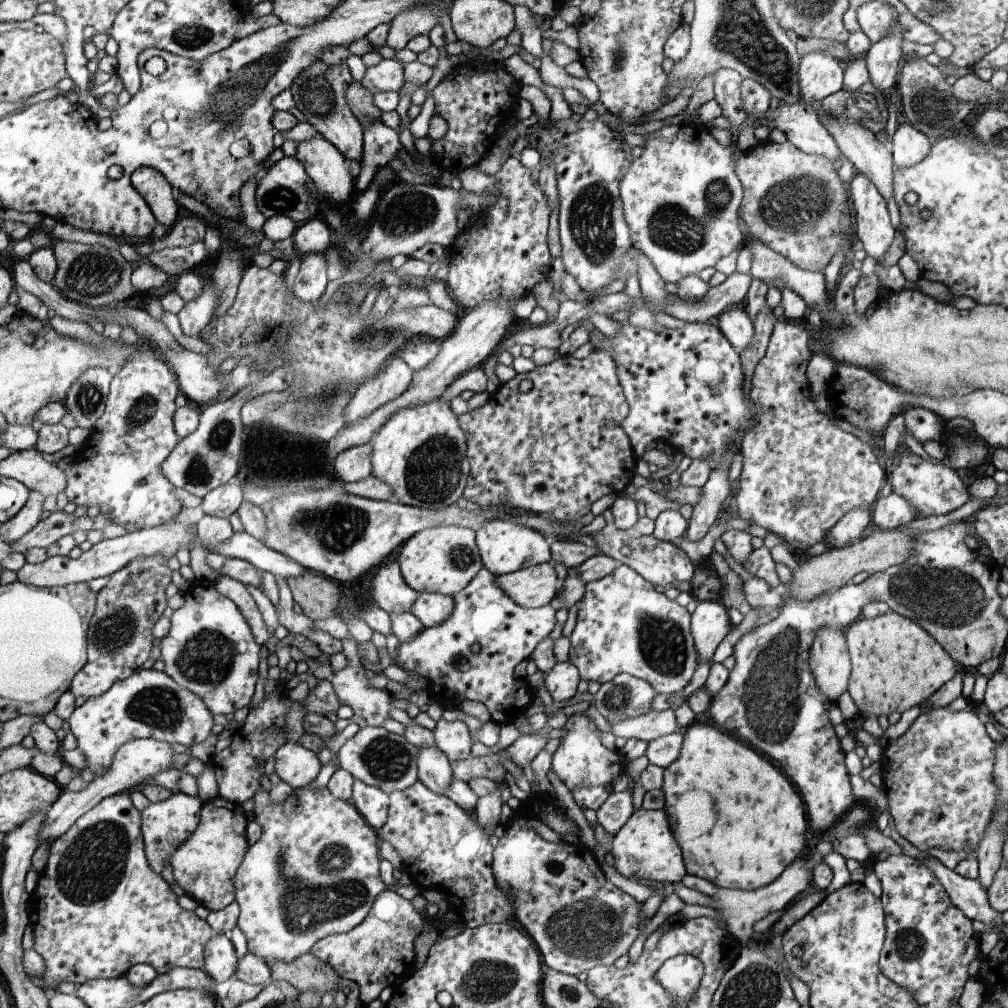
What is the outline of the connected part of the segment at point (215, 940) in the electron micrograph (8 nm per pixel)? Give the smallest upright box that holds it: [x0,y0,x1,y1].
[205,934,236,987]

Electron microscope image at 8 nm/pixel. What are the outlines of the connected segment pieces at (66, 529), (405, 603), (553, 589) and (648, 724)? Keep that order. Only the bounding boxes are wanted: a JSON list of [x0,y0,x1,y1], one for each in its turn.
[[11,511,76,553],[372,560,419,614],[498,563,559,609],[610,709,680,742]]

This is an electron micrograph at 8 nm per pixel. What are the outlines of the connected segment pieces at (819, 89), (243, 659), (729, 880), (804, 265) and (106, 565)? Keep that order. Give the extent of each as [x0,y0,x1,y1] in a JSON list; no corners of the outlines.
[[799,52,845,103],[159,579,262,716],[662,722,806,890],[736,141,852,272],[17,522,192,587]]

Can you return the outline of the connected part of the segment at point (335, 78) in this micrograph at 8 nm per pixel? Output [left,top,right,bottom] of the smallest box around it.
[289,58,363,161]

